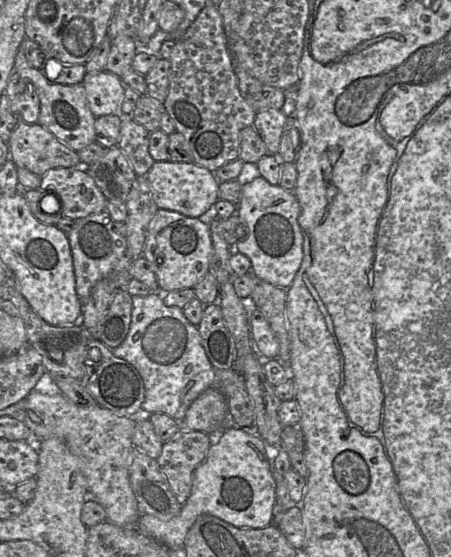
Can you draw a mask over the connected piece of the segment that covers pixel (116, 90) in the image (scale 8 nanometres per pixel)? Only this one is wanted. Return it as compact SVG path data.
M107 70L86 72L82 85L89 108L95 117L121 114L126 86L119 76Z

